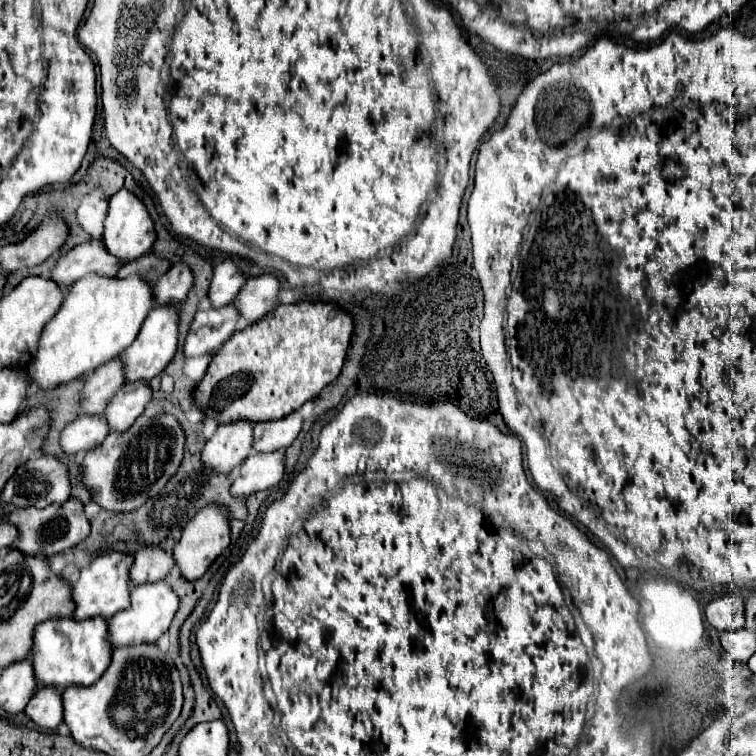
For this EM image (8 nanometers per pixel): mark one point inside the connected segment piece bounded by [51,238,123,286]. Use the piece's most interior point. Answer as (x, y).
(91, 256)

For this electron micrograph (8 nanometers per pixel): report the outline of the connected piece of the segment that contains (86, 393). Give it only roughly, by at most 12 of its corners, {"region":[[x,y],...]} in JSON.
{"region":[[117,356],[87,374],[81,414],[103,414],[125,370]]}

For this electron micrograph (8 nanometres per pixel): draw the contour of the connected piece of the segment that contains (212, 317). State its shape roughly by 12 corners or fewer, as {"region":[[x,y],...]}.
{"region":[[235,304],[199,310],[185,356],[219,350],[237,330]]}

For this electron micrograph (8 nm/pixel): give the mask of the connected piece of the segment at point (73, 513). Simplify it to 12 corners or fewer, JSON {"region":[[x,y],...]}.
{"region":[[77,498],[13,508],[15,548],[53,556],[89,536]]}

